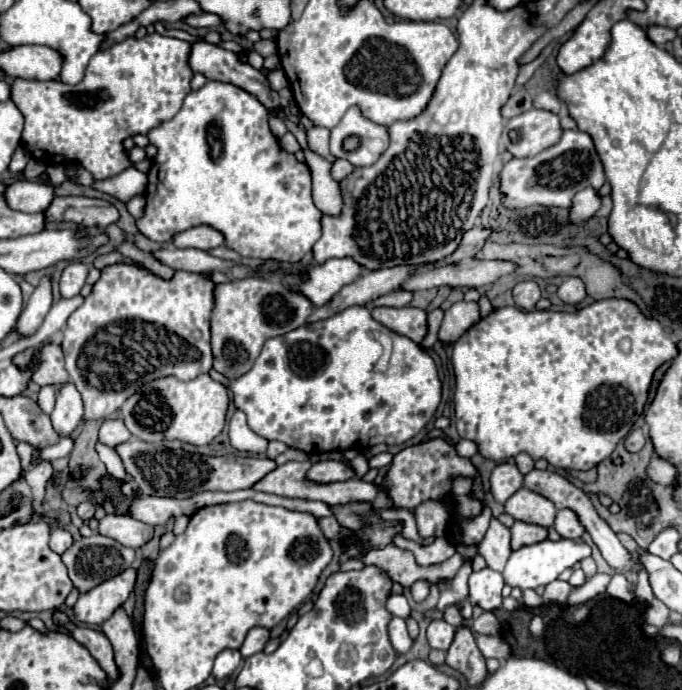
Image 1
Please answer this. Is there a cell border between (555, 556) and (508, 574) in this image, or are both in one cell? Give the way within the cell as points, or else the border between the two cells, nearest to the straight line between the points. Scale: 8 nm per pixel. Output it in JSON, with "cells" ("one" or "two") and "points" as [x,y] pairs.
{"cells":"one","points":[[543,559]]}

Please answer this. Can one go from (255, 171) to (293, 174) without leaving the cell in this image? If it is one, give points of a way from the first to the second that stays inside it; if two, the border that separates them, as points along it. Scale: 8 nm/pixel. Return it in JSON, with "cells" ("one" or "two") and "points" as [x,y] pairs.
{"cells":"one","points":[[282,173]]}

